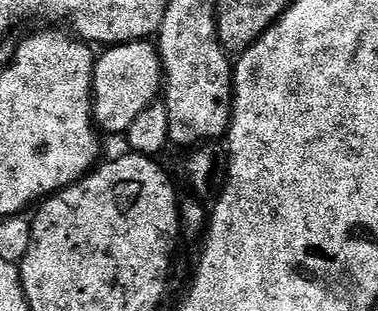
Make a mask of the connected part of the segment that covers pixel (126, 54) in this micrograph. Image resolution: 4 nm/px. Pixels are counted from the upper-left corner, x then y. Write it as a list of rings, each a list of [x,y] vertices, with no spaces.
[[[149,40],[112,45],[94,62],[94,124],[103,134],[125,134],[136,115],[159,100],[164,89],[162,57]]]

